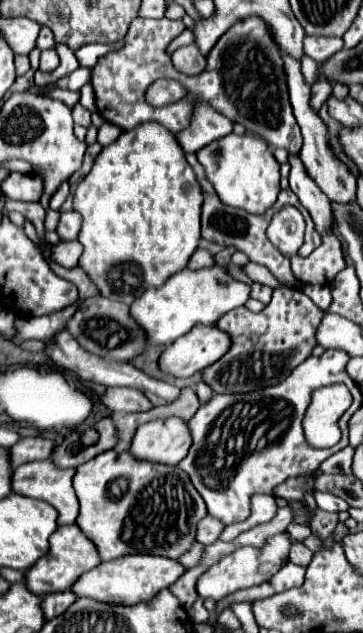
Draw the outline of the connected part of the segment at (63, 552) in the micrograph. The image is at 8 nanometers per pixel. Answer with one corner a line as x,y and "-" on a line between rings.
63,525
63,527
59,527
51,535
49,543
51,543
49,553
43,555
31,569
25,571
25,585
37,597
45,597
49,593
59,593
59,591
69,589
79,579
79,575
87,573
89,569
93,569
93,567
97,567
101,563
101,559
97,555
97,549
81,533
81,529
77,525

